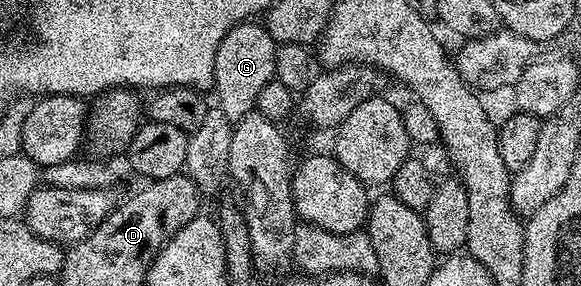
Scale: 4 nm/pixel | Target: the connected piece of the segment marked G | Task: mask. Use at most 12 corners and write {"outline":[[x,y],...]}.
{"outline":[[267,24],[233,25],[214,59],[215,104],[233,123],[276,76]]}

